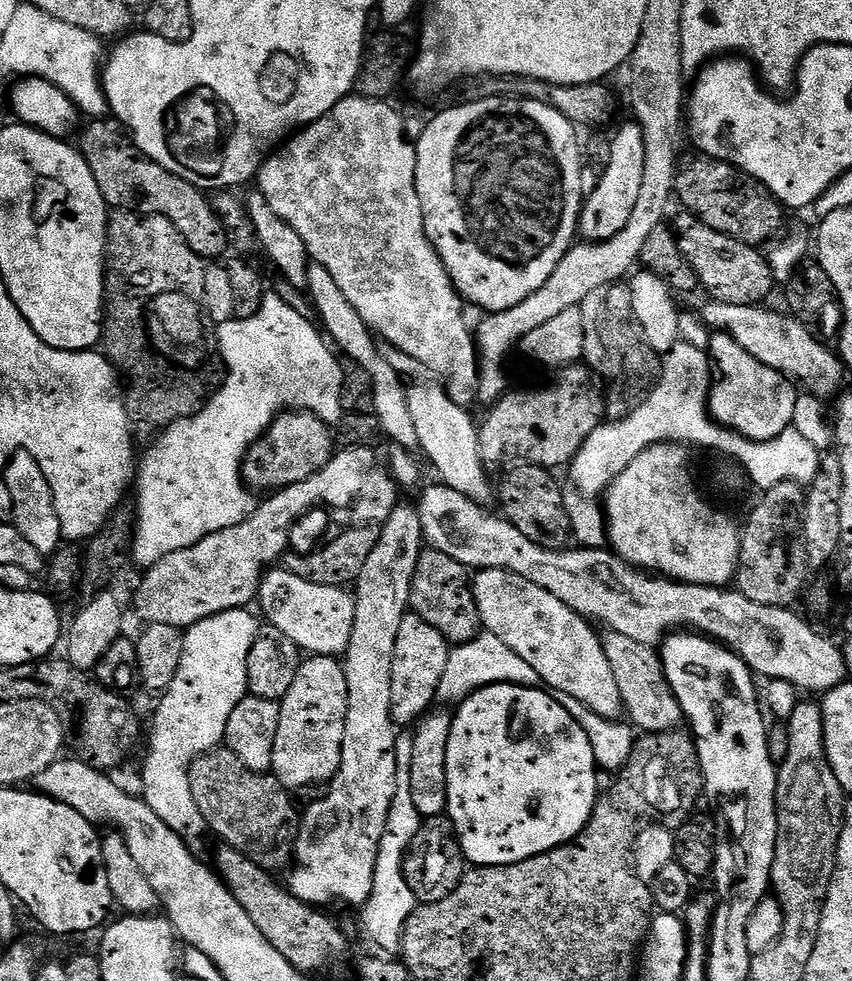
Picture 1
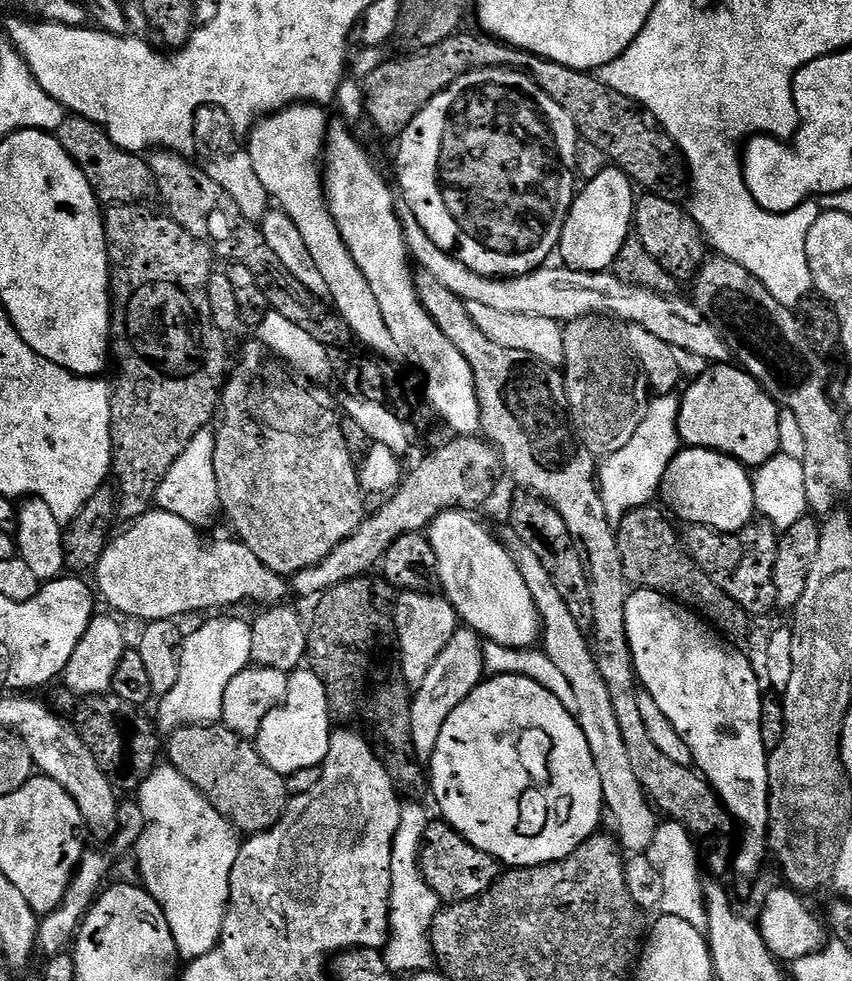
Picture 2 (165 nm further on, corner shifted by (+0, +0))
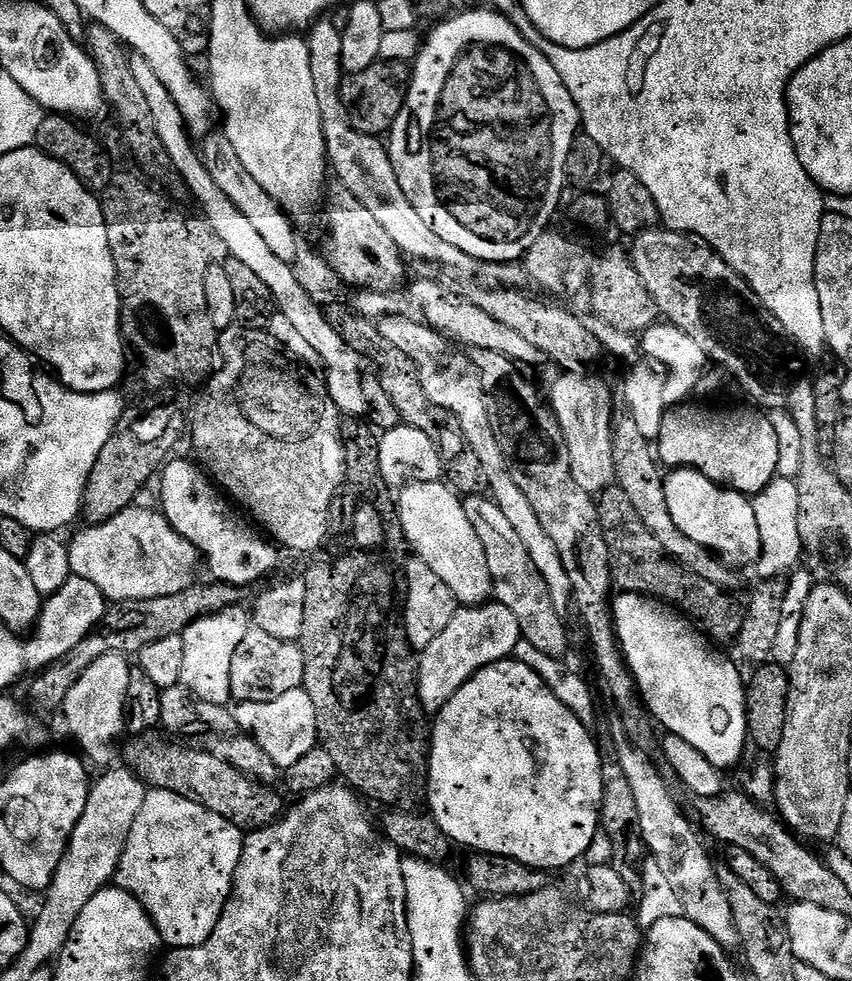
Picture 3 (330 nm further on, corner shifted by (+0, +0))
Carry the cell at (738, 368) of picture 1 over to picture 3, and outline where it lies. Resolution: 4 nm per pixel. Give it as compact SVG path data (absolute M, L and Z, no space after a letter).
M684 402L679 406L669 407L662 418L662 426L660 434L654 444L654 451L663 467L668 470L678 468L693 468L696 472L700 472L706 478L710 478L715 484L722 488L731 488L733 492L740 492L743 496L755 498L763 488L770 483L771 480L777 479L778 476L778 434L774 434L774 426L771 419L767 415L763 416L760 412L751 412L748 408L732 408L729 412L719 412L716 408L699 408L693 402Z

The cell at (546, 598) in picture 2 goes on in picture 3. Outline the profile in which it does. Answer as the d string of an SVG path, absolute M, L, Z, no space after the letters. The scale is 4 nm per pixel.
M491 495L464 496L463 502L466 518L470 518L470 526L474 526L474 534L482 538L482 550L486 550L486 564L490 566L495 603L506 606L512 611L514 618L518 618L520 635L530 642L530 646L542 650L542 654L547 656L567 657L568 628L564 625L565 617L550 598L550 590L542 574L530 560L522 538L518 538Z

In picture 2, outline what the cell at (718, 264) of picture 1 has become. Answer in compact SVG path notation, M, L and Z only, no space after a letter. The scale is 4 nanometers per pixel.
M644 194L634 204L634 235L646 246L646 254L662 266L677 282L688 282L700 270L706 259L706 241L696 225L696 219L684 212L664 194Z

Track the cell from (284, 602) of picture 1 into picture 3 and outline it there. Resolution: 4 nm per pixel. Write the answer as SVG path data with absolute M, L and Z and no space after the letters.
M140 507L122 510L105 524L85 527L68 544L72 575L94 582L105 601L166 598L197 583L200 552L170 526L163 512Z

